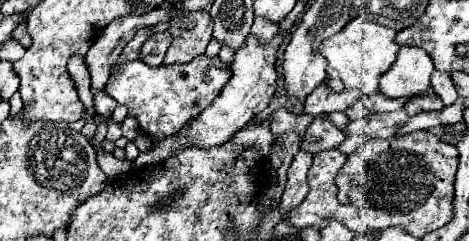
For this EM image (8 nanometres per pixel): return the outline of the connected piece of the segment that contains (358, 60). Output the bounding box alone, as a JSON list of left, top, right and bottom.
[321,17,401,95]

